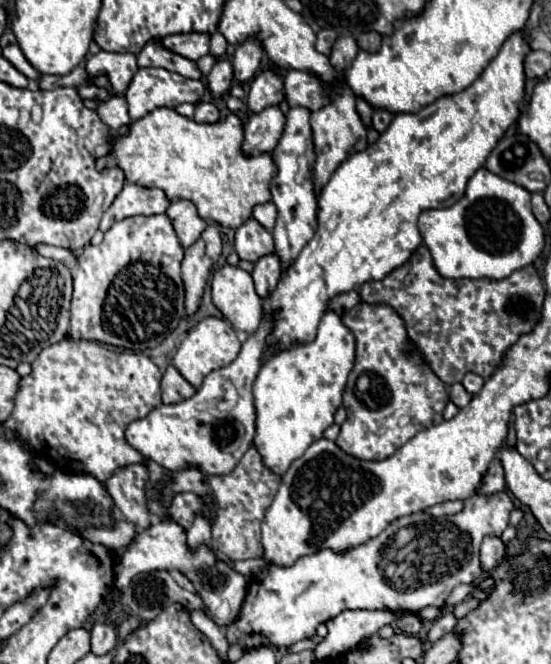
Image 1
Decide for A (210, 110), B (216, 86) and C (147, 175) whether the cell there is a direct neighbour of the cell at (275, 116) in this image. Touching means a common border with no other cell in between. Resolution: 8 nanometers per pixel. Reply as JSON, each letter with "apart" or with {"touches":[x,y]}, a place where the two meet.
{"A":"apart","B":"apart","C":{"touches":[243,144]}}

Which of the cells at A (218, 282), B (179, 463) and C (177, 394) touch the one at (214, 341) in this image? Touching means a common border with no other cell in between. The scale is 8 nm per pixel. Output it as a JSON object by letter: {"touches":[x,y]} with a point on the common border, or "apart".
{"A":{"touches":[231,325]},"B":{"touches":[235,358]},"C":{"touches":[183,376]}}

